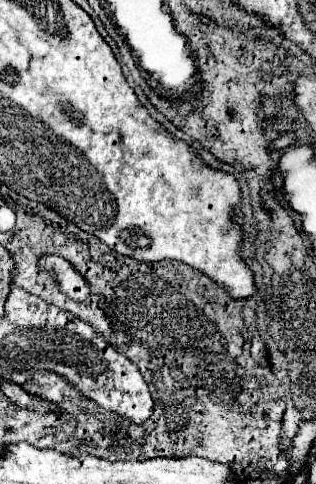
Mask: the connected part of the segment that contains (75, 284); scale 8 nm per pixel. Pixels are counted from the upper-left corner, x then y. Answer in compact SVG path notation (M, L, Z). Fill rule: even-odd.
M47 254L47 256L43 256L39 260L39 266L45 268L45 270L51 270L55 274L55 278L57 278L63 294L71 296L77 302L81 302L83 298L87 298L89 286L85 282L85 278L79 276L65 258L61 258L61 256L49 256Z

